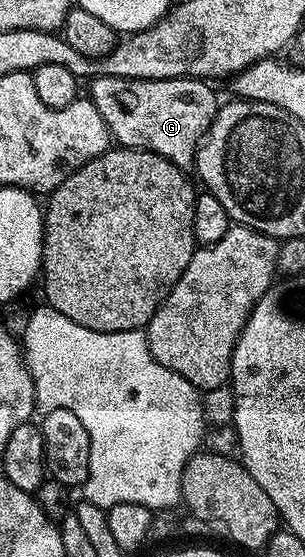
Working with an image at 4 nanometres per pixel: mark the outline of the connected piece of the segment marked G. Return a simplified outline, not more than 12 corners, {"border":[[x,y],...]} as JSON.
{"border":[[200,78],[88,83],[118,147],[189,168],[219,109]]}

